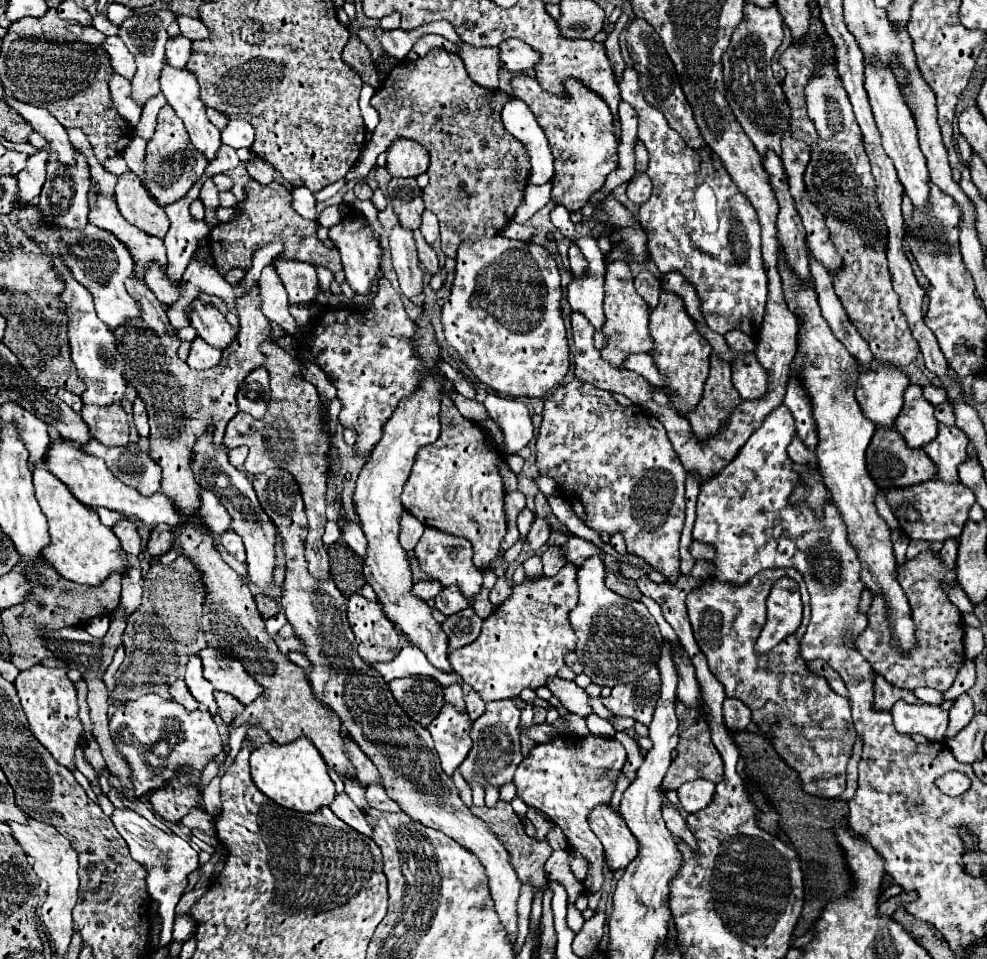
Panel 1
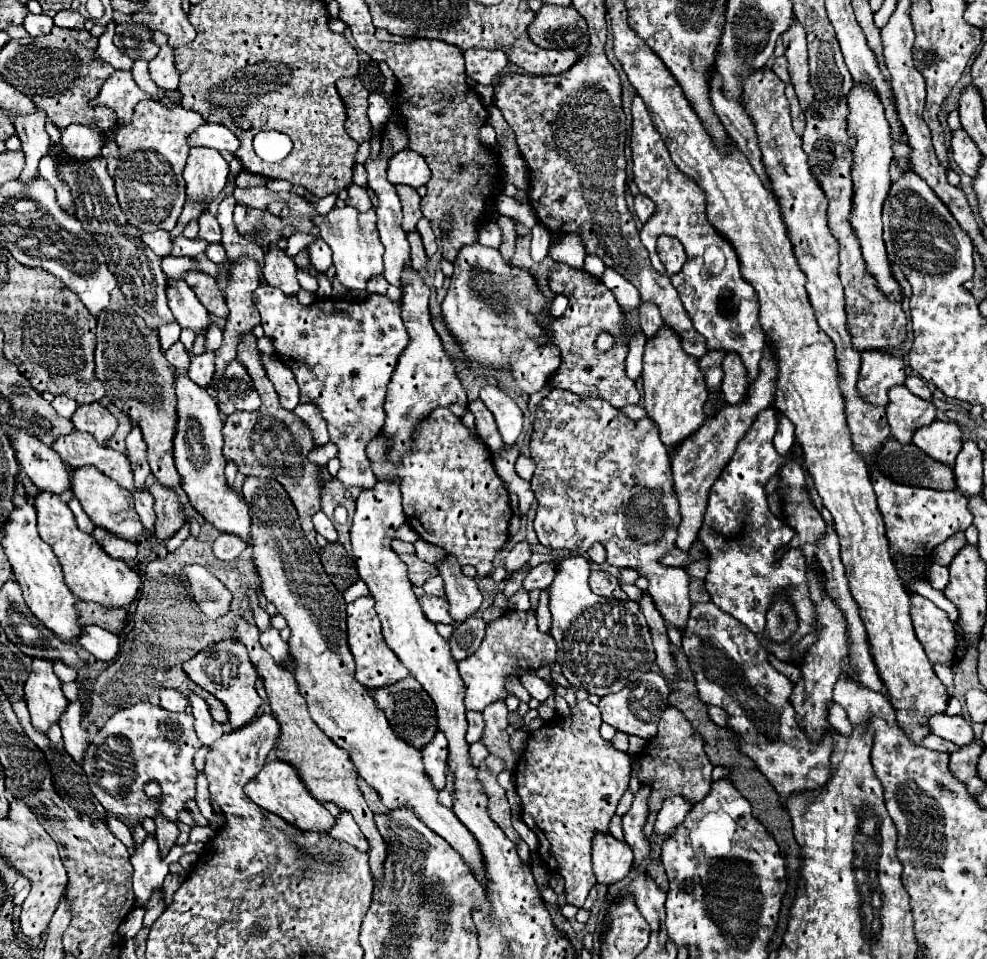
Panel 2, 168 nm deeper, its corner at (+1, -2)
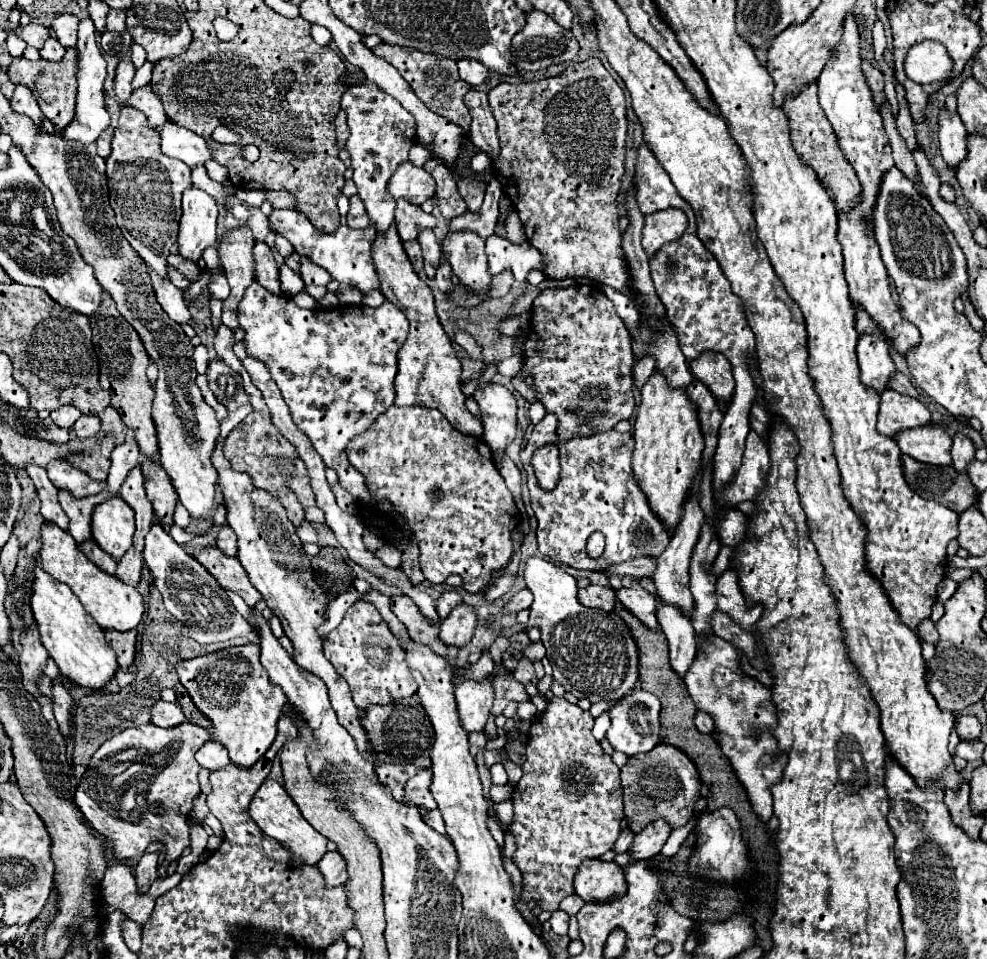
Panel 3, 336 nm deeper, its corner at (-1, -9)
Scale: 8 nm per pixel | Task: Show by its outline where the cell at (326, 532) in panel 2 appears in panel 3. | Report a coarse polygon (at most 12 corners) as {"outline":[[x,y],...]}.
{"outline":[[312,523],[296,527],[304,543],[316,543],[320,537]]}

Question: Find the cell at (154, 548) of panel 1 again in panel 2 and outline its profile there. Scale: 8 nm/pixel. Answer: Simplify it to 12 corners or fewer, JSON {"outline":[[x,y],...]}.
{"outline":[[148,486],[158,516],[156,538],[166,540],[186,522],[176,490]]}

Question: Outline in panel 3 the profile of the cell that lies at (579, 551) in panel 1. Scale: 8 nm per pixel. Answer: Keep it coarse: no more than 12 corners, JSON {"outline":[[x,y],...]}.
{"outline":[[530,589],[518,591],[504,611],[522,611],[532,603]]}

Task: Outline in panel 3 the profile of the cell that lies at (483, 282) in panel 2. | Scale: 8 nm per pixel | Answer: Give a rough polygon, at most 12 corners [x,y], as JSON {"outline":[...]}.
{"outline":[[472,231],[442,243],[470,295],[490,301],[492,275],[484,239]]}

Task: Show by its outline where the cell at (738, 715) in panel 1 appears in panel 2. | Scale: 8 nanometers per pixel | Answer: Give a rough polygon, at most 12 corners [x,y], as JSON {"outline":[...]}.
{"outline":[[708,706],[708,718],[716,726],[726,726],[726,712],[718,706]]}

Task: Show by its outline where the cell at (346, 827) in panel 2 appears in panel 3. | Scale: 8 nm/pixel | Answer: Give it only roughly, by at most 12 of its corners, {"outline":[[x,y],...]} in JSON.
{"outline":[[328,851],[318,867],[326,883],[342,885],[348,863],[338,851]]}

